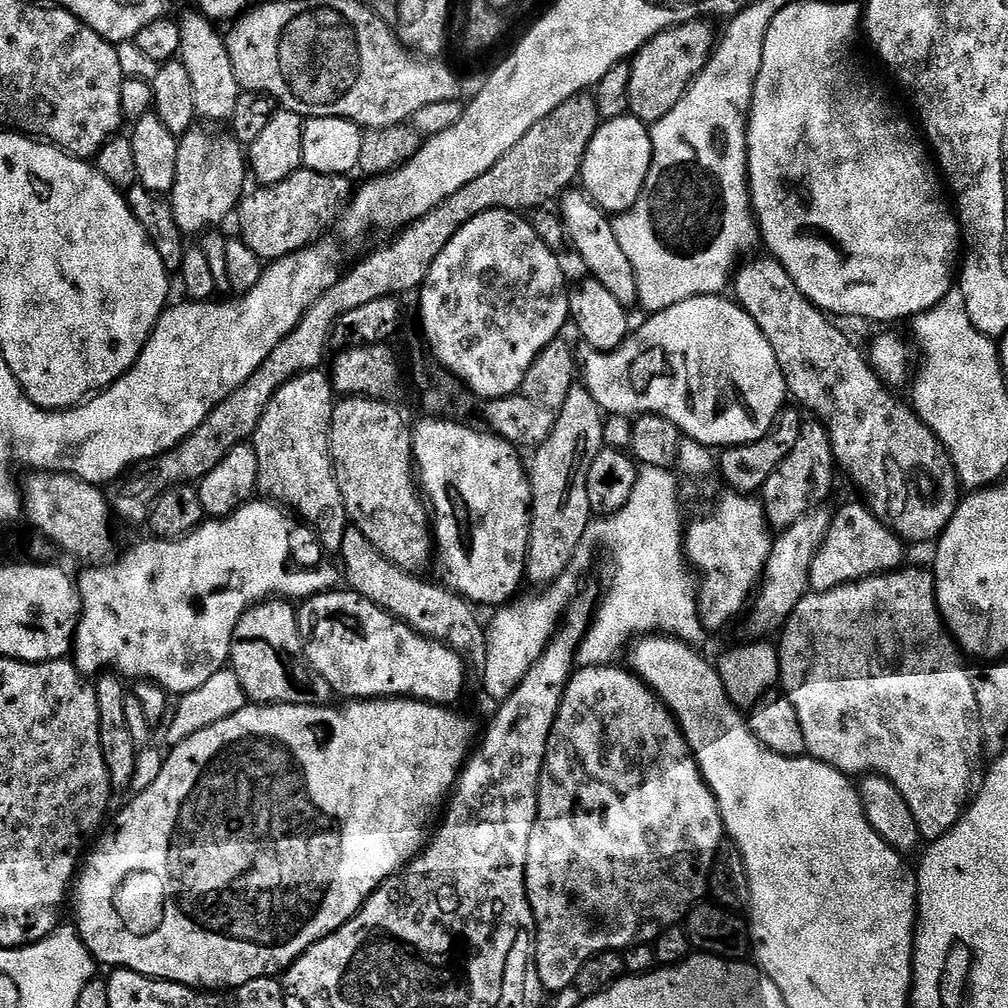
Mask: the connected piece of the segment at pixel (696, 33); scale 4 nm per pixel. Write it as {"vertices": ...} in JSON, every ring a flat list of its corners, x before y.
{"vertices":[[700,18,690,24,678,24,660,32,653,40,641,46,630,60,630,88,628,112,649,126,657,124,684,96,697,72,704,67,705,57,714,44,712,28]]}

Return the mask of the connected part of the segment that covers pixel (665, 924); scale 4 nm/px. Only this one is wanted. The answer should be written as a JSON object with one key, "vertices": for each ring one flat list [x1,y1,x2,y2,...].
{"vertices":[[584,666,579,670,573,671,571,680,568,681,567,687,564,688,564,697,562,698,562,706,558,710,558,718,554,718,554,726,550,730,548,749,546,750,546,758,544,759,544,769,540,775,538,810,536,811,534,830,530,834,530,846,528,847,528,857,526,858,526,886,528,887,528,901,532,907,532,916,536,920,536,969,538,970,540,984,544,988,545,993,548,994,555,994,573,987,578,978,578,974,582,970,582,966,586,966,586,962,590,962,595,956,601,956,603,952,620,952,621,950,635,948,638,944,652,944,664,931,669,928,677,927,677,925,687,917,688,913,705,899,706,893,710,888,712,870,718,859,718,853,722,848,720,843,725,843,726,840,724,819,720,813,716,796,708,789,708,784,702,778,700,767,696,765,696,758,688,748,687,742,684,741,684,733,680,731,680,726,677,724,675,716,665,708,663,702,658,699,655,692,653,692,643,680,634,675,631,671,625,670,625,672,623,672,622,669,616,667,617,666]]}

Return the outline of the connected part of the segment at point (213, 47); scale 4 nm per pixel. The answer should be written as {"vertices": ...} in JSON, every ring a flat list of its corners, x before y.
{"vertices":[[199,14,188,16,185,20,181,19,179,26,180,55,178,59,186,66,186,74,190,74,190,86,194,86,194,106,197,117,201,121,227,121,232,115,234,102,240,97,242,89,236,81,225,37,219,36,212,29,215,27]]}

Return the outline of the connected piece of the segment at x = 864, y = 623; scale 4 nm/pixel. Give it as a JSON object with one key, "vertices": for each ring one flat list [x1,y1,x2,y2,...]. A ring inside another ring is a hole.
{"vertices":[[897,570,883,576,866,576,862,580,857,580,855,584,843,584,841,588,835,588,830,592,809,591,805,594,782,625,784,637,778,641,781,664,778,684,783,695,788,696,790,702,794,702,794,710,798,710,798,722,802,722,802,734,806,734,807,755,852,778,872,773,887,777,890,782,894,782,894,786,898,786,898,790,906,798,914,814,914,822,918,822,921,837,931,842,939,836,946,835,960,821,964,811,972,803,974,789,981,775,980,763,985,763,986,757,984,739,980,733,980,718,976,715,978,702,974,698,972,685,974,676,971,671,968,673,964,669,963,662,956,657,958,645,952,639,948,625,940,617,940,607,936,604,936,583,927,571,926,573,904,571]]}

